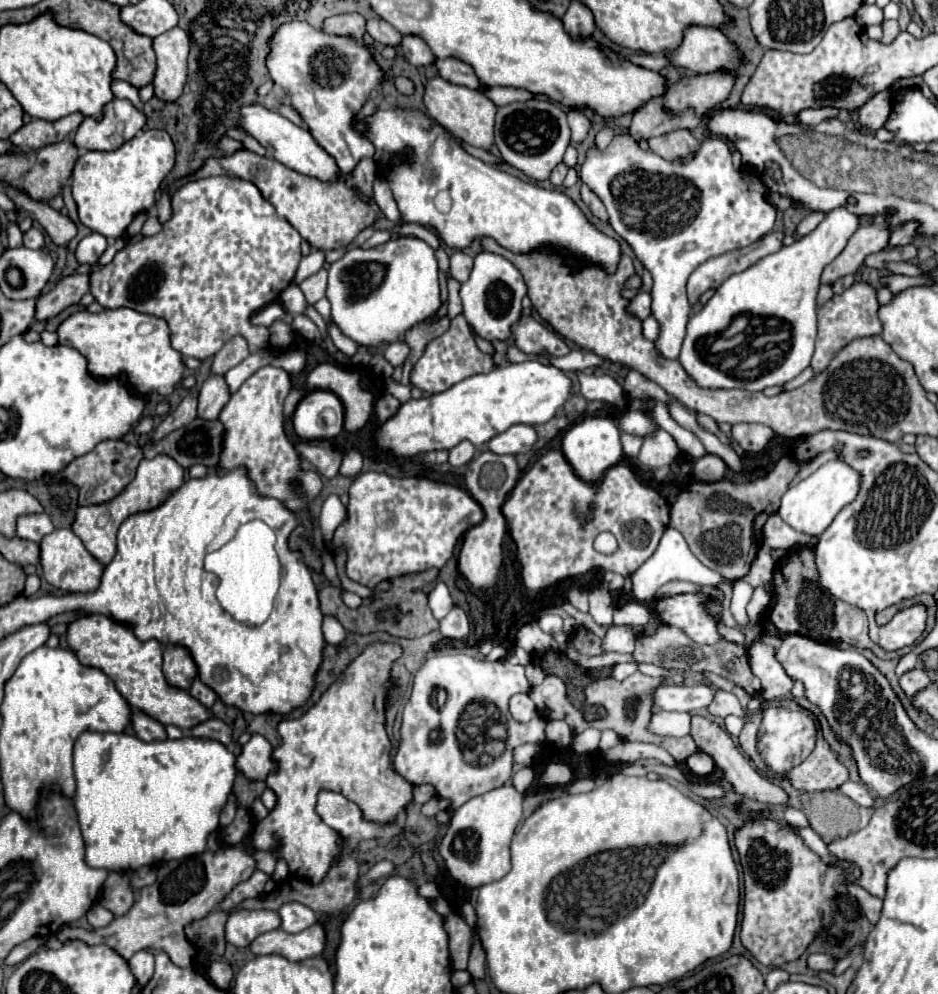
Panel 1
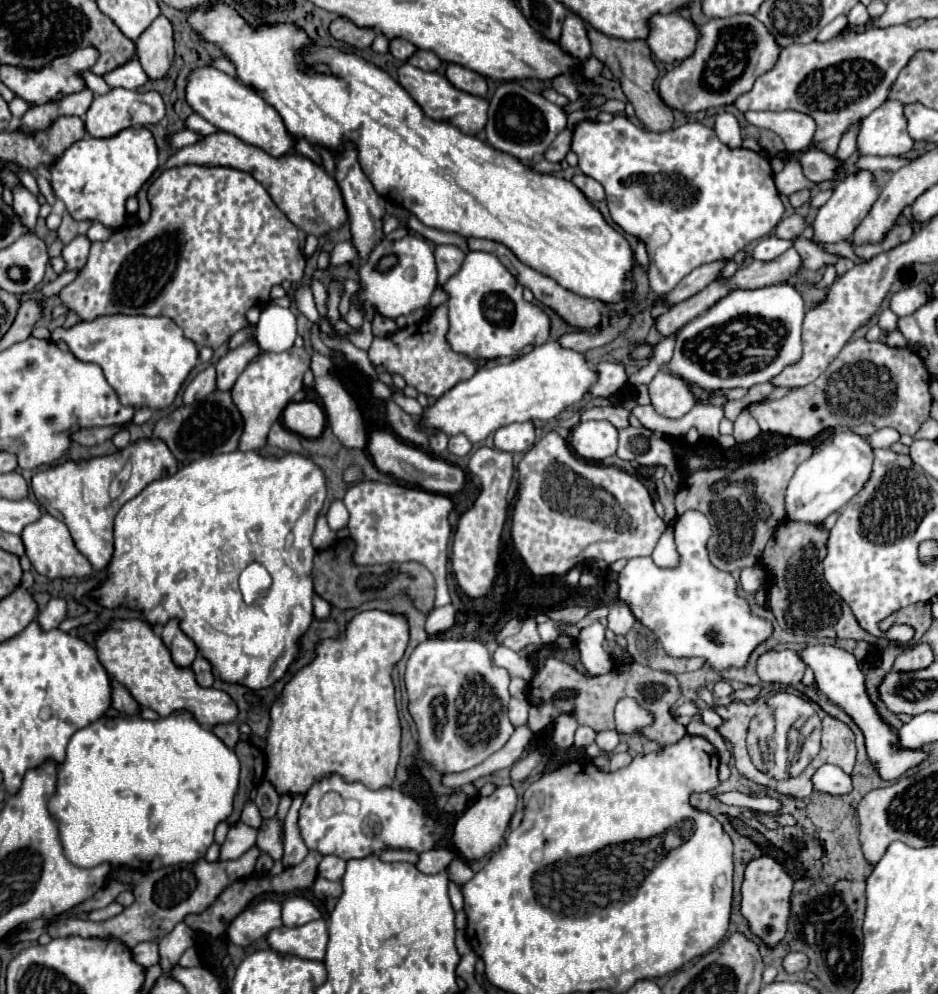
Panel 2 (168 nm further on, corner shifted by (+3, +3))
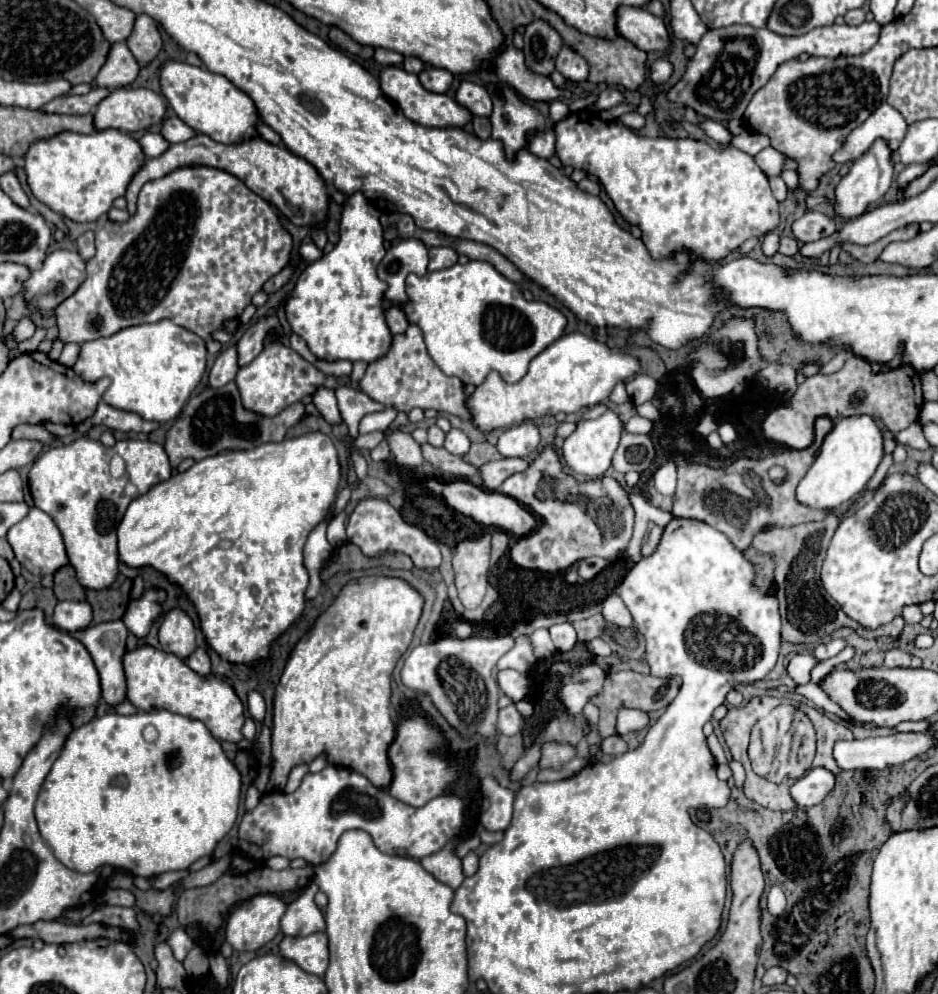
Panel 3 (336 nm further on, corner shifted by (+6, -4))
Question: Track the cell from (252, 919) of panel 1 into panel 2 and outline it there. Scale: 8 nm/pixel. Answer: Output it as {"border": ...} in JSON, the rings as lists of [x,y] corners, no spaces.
{"border":[[[260,901],[244,909],[228,927],[228,939],[234,945],[248,947],[252,941],[264,937],[270,929],[282,927],[280,905],[274,901]]]}

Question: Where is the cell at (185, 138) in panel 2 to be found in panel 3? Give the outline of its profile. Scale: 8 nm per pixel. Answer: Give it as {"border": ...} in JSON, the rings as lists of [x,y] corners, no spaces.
{"border":[[[155,132],[143,134],[137,142],[141,144],[141,150],[147,158],[157,158],[161,156],[161,152],[165,152],[165,148],[169,148],[169,142],[161,134],[155,134]]]}

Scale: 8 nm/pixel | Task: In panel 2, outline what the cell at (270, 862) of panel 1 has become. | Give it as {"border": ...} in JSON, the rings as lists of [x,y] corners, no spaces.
{"border":[[[238,821],[228,831],[228,837],[220,851],[220,859],[238,859],[252,847],[256,847],[256,829]]]}

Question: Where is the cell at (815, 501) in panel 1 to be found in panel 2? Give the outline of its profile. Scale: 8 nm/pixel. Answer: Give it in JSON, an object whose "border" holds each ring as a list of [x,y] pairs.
{"border":[[[838,433],[832,443],[804,461],[792,475],[786,489],[786,519],[804,523],[822,523],[828,515],[840,511],[868,481],[872,473],[872,447],[856,433]]]}

